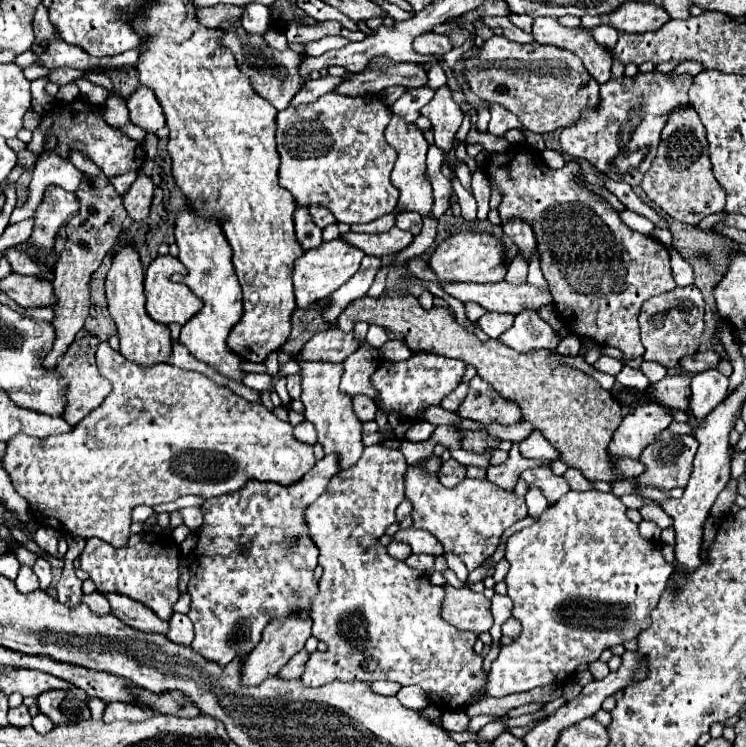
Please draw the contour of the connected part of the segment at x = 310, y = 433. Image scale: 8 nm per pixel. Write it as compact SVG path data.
M302 422L302 424L298 424L298 426L294 426L294 436L298 438L298 440L302 440L302 442L306 442L306 444L316 444L316 430L314 430L314 426L310 424L310 422Z

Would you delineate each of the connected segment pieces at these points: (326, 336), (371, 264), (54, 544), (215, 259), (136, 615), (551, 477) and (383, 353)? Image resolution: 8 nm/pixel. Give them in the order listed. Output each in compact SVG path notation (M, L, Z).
M330 328L326 332L318 332L306 342L300 352L302 360L322 360L322 362L344 362L352 352L360 348L354 332L342 332L338 328Z
M366 256L364 262L360 264L360 270L344 284L340 286L340 290L336 290L336 294L330 296L330 306L324 310L324 318L336 326L336 318L338 314L344 310L344 306L348 306L350 302L354 302L356 298L364 296L368 292L368 288L372 286L374 282L374 276L376 272L380 270L382 266L382 260L376 258L376 256Z
M40 526L40 528L36 530L36 534L34 534L34 542L36 542L44 552L48 552L52 558L62 560L62 554L58 552L58 536L60 536L58 530Z
M186 206L176 218L174 238L180 250L178 260L188 268L188 276L184 278L184 284L204 302L204 308L182 326L180 342L190 350L194 358L210 364L220 374L240 382L244 376L244 372L240 370L240 364L244 360L238 358L238 354L230 352L230 348L226 346L226 338L232 326L240 320L242 290L240 290L240 282L236 278L234 266L230 262L230 246L220 228L220 218L208 218L208 216L196 214L190 206Z
M104 594L110 602L112 614L118 616L122 622L136 630L144 632L168 632L168 622L160 622L152 610L148 610L144 604L130 600L128 596L122 594Z
M550 468L526 470L520 474L520 478L524 478L528 484L536 484L542 490L542 494L548 498L550 504L556 504L570 490L564 476L556 476Z
M388 340L382 348L380 348L380 358L382 360L390 360L390 362L404 362L412 356L412 352L404 346L404 342L400 340Z

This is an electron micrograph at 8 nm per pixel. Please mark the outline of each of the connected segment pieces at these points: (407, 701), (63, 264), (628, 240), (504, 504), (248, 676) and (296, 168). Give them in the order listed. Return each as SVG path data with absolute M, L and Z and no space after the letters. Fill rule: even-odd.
M404 686L396 698L400 698L400 702L408 708L414 708L414 710L424 710L428 706L432 706L430 698L426 696L426 692L420 688L420 686Z
M100 174L100 176L82 176L78 190L74 192L78 202L80 202L80 210L76 216L72 216L66 224L66 246L60 252L58 264L54 268L54 294L58 296L58 304L56 304L56 342L54 348L50 350L48 358L44 360L46 368L54 368L58 358L66 352L66 346L72 344L74 336L78 330L82 330L84 320L88 316L90 310L90 278L94 274L94 270L102 264L104 256L112 250L112 246L116 244L124 222L126 222L126 210L122 204L122 196L114 190L114 186L110 184L108 176Z
M514 146L504 154L492 154L486 166L486 176L490 180L490 188L502 192L502 204L498 206L502 222L508 218L524 218L532 222L532 230L536 234L542 274L556 298L556 310L560 312L560 320L570 334L580 338L590 338L600 346L614 346L624 352L624 358L638 358L644 354L644 346L640 342L638 330L638 314L644 300L670 292L678 284L672 276L670 254L652 236L630 230L618 216L618 212L598 194L590 192L582 184L578 184L580 168L576 162L568 162L562 170L550 170L540 152L530 146Z
M432 456L420 466L410 466L406 472L406 498L414 504L414 528L432 532L442 542L444 552L460 556L472 572L492 556L502 532L528 516L528 508L524 498L518 498L514 490L504 490L488 480L464 478L456 488L444 488L438 480L438 470L440 458Z
M294 612L294 614L280 616L280 618L274 618L272 622L268 622L268 626L262 632L260 644L248 654L248 658L242 666L242 682L250 686L250 684L260 684L270 676L276 676L282 670L282 666L296 652L300 652L304 648L304 644L310 636L312 636L312 618L308 612L298 612L298 614Z
M338 92L324 94L312 104L306 106L288 106L278 112L276 124L276 142L280 154L280 184L296 198L300 206L320 204L332 210L336 222L344 224L362 224L372 222L384 214L390 214L400 198L398 188L390 182L390 172L396 160L396 150L384 140L384 128L390 116L390 108L382 104L380 96L342 96Z

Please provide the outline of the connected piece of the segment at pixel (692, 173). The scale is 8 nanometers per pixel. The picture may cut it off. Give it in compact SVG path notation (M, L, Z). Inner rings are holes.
M688 108L672 112L672 118L662 130L662 144L658 148L656 162L652 162L640 186L646 196L654 204L658 204L668 216L692 226L696 226L702 218L724 210L726 192L712 174L708 140L696 110Z

